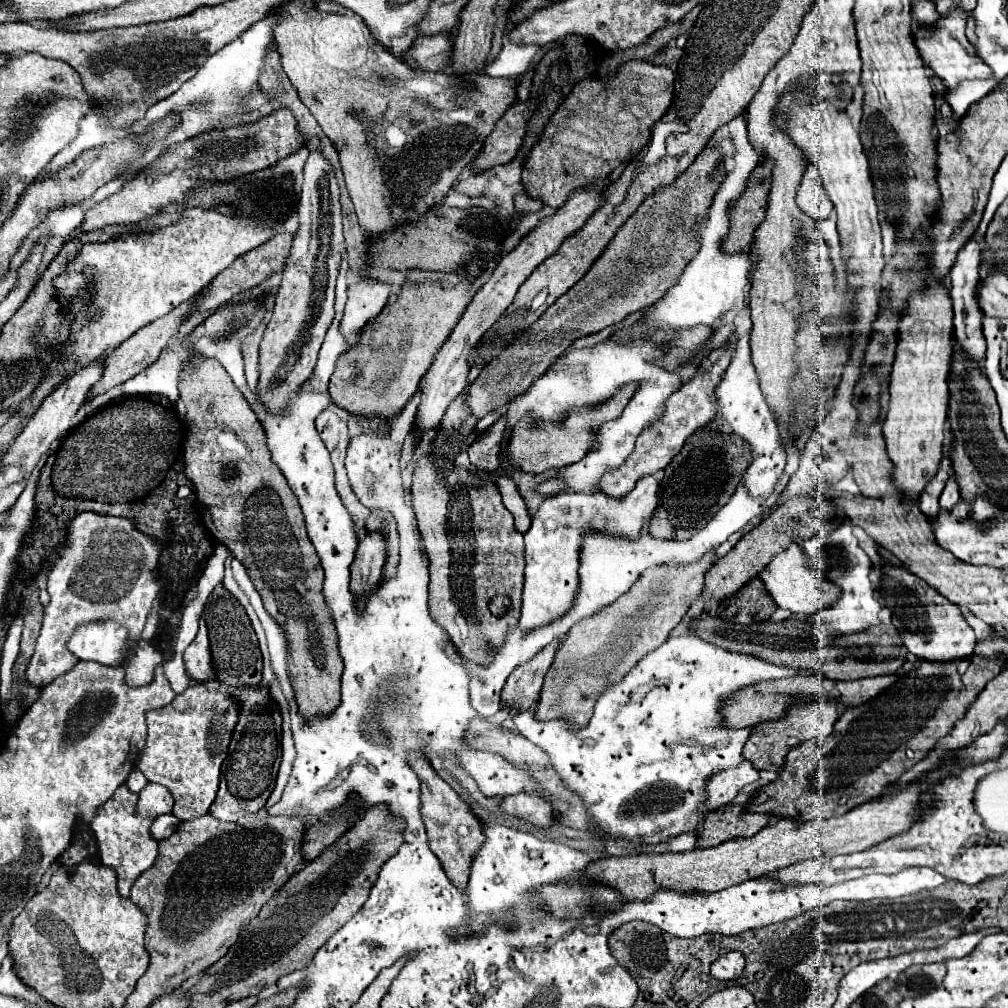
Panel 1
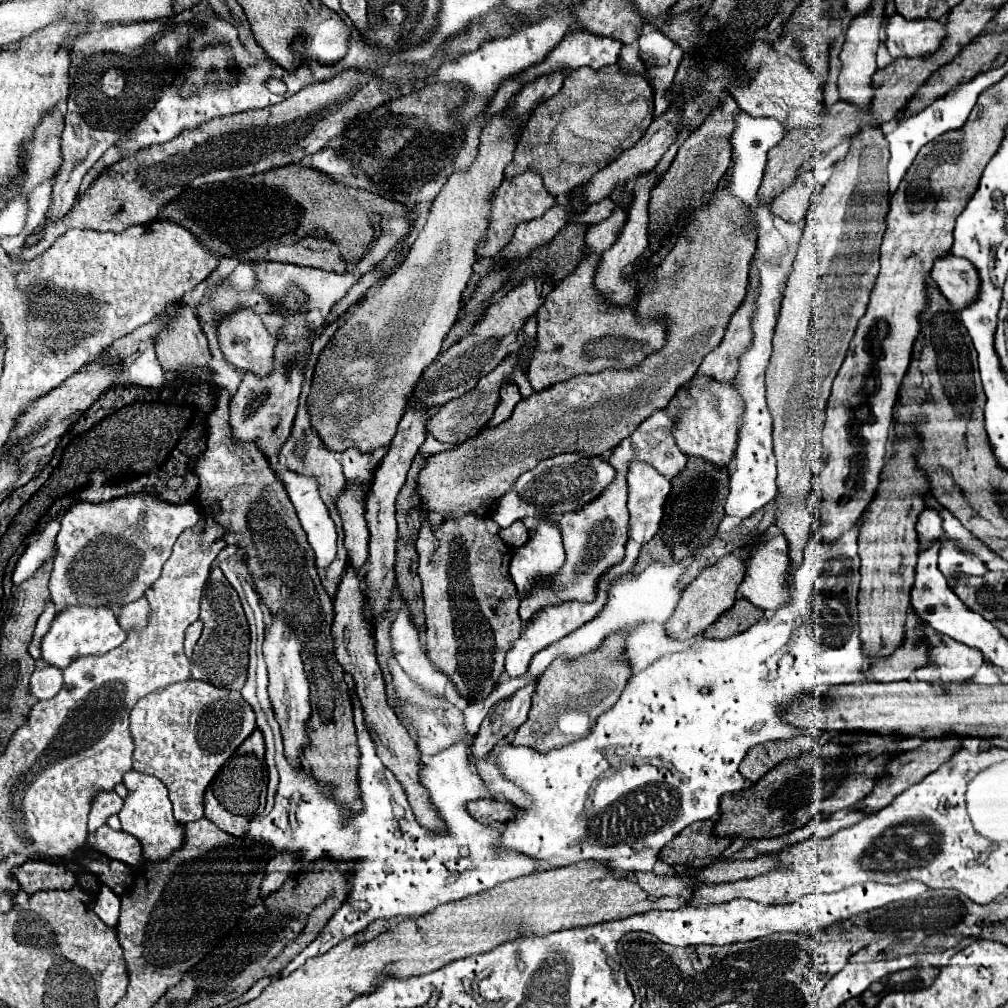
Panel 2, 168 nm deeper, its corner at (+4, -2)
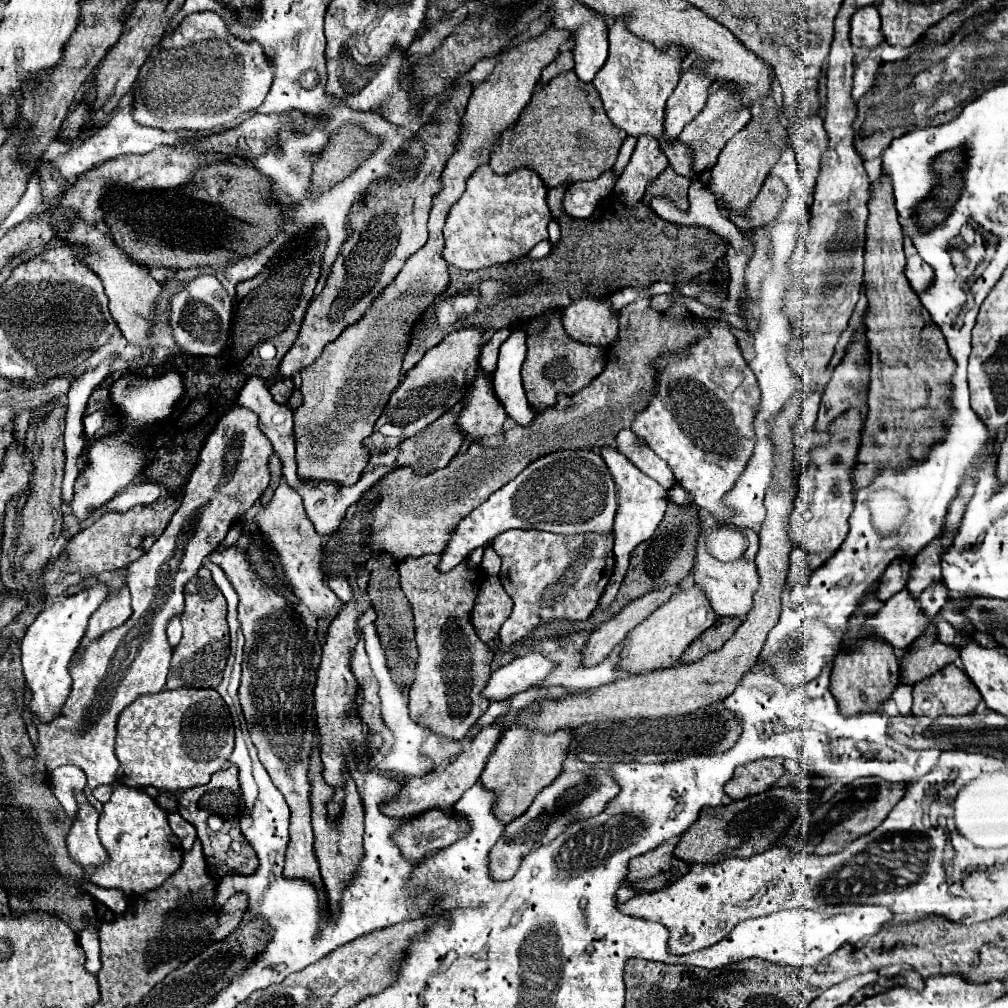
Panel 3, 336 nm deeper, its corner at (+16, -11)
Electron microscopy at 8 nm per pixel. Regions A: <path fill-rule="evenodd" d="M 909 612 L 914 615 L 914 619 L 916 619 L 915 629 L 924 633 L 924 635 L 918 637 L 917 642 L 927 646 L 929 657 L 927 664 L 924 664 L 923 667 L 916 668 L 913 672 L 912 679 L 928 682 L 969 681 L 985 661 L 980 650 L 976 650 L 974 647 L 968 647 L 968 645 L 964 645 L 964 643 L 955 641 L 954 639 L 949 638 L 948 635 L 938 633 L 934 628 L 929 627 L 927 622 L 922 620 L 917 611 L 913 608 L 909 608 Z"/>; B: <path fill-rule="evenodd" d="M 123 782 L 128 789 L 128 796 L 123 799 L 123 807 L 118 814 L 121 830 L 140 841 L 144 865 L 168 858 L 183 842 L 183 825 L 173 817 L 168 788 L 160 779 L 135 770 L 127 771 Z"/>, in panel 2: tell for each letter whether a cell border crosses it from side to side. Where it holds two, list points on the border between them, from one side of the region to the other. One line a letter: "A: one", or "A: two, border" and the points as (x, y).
A: one
B: one

